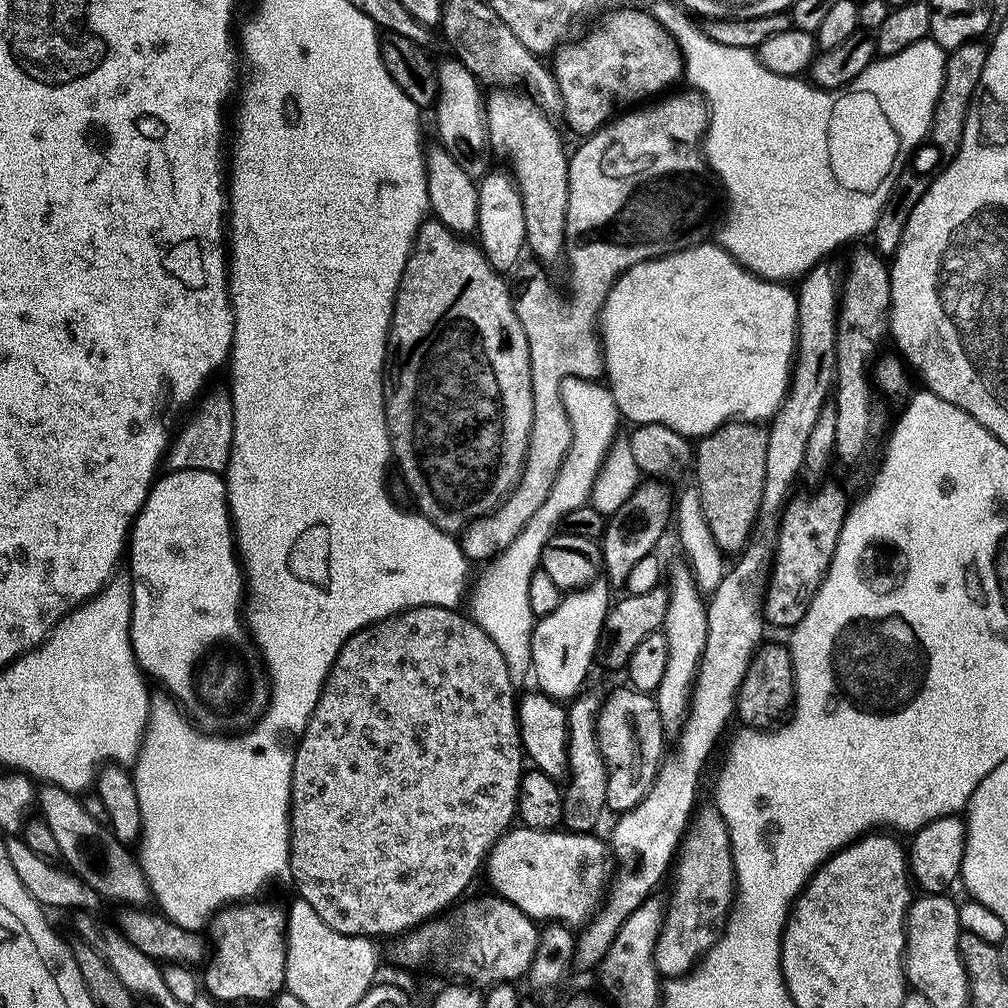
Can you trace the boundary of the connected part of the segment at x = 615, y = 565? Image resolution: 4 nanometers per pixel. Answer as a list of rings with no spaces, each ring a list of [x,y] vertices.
[[[656,478],[645,479],[638,487],[633,490],[632,496],[618,506],[618,510],[613,516],[607,517],[604,528],[604,540],[599,541],[600,559],[602,561],[602,572],[609,585],[613,589],[623,589],[627,585],[630,570],[634,570],[634,562],[642,562],[642,558],[653,555],[657,551],[656,543],[664,536],[664,531],[669,531],[670,521],[674,516],[674,496],[668,493],[667,483],[661,482]]]

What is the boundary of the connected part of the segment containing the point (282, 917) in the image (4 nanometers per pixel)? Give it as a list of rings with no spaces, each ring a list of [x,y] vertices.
[[[253,898],[247,902],[230,904],[221,908],[210,921],[210,955],[202,972],[202,988],[216,1000],[236,1004],[239,1000],[268,1000],[285,991],[287,958],[287,918],[283,907],[263,904],[263,899]]]

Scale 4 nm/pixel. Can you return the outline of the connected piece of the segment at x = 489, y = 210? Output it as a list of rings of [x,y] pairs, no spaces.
[[[487,171],[478,184],[476,236],[488,264],[499,272],[515,266],[526,246],[526,226],[521,196],[509,173]]]

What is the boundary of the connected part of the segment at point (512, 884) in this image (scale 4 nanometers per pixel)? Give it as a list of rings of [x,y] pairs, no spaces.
[[[513,826],[509,828],[504,835],[500,836],[498,838],[498,842],[488,851],[486,872],[487,868],[488,880],[494,887],[496,887],[493,888],[495,895],[502,896],[505,900],[509,900],[514,906],[518,906],[518,910],[525,912],[531,920],[535,920],[537,922],[555,922],[557,924],[564,924],[567,926],[583,926],[592,919],[594,911],[600,906],[602,899],[605,897],[606,885],[610,880],[610,848],[605,841],[603,844],[603,842],[596,837],[596,834],[574,832],[571,830],[553,830],[547,832],[546,830],[534,830],[533,828],[525,828],[523,826]]]

